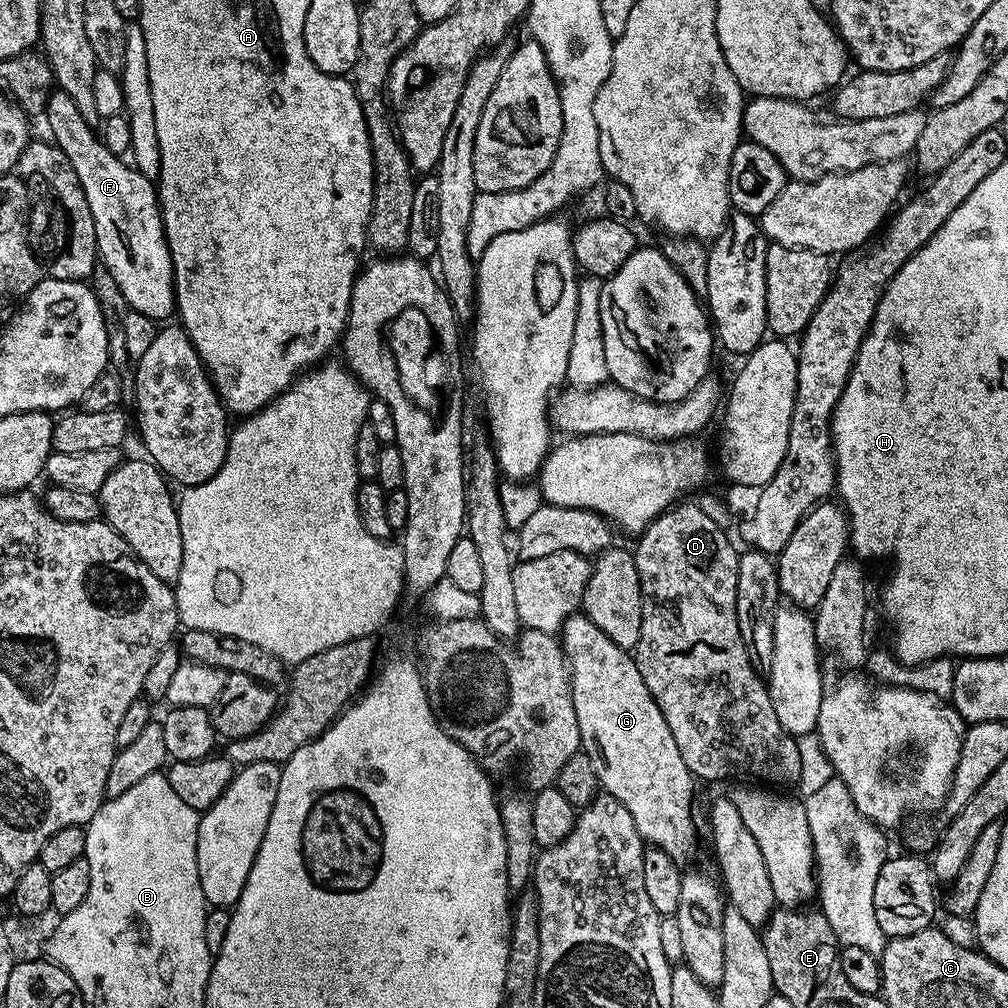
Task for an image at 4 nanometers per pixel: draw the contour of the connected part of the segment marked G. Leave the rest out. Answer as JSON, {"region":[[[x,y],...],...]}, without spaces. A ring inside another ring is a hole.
{"region":[[[583,614],[569,616],[562,629],[562,643],[568,666],[572,669],[572,697],[574,714],[578,714],[580,743],[590,762],[594,762],[601,789],[618,798],[618,802],[630,810],[630,818],[634,818],[634,826],[638,826],[638,834],[645,845],[670,854],[675,864],[687,865],[687,860],[694,859],[700,848],[696,820],[692,817],[692,799],[696,796],[698,784],[686,762],[682,762],[682,754],[678,754],[674,734],[670,734],[670,726],[666,726],[658,702],[654,702],[650,690],[646,690],[646,682],[642,682],[633,653],[610,642],[592,619]]]}

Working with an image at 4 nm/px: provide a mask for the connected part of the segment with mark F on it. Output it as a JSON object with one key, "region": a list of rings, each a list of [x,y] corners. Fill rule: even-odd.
{"region":[[[56,90],[49,95],[46,117],[52,127],[51,139],[70,158],[70,166],[74,166],[74,174],[80,176],[82,190],[86,190],[86,202],[90,206],[90,214],[94,214],[94,230],[96,231],[96,250],[103,267],[118,282],[118,290],[122,290],[125,305],[138,314],[146,314],[146,318],[164,322],[168,315],[176,312],[176,283],[172,277],[172,256],[168,253],[168,243],[164,237],[164,223],[160,217],[158,188],[149,177],[137,172],[127,159],[111,152],[107,143],[99,135],[95,136],[93,127],[82,114],[66,98],[66,94]]]}

